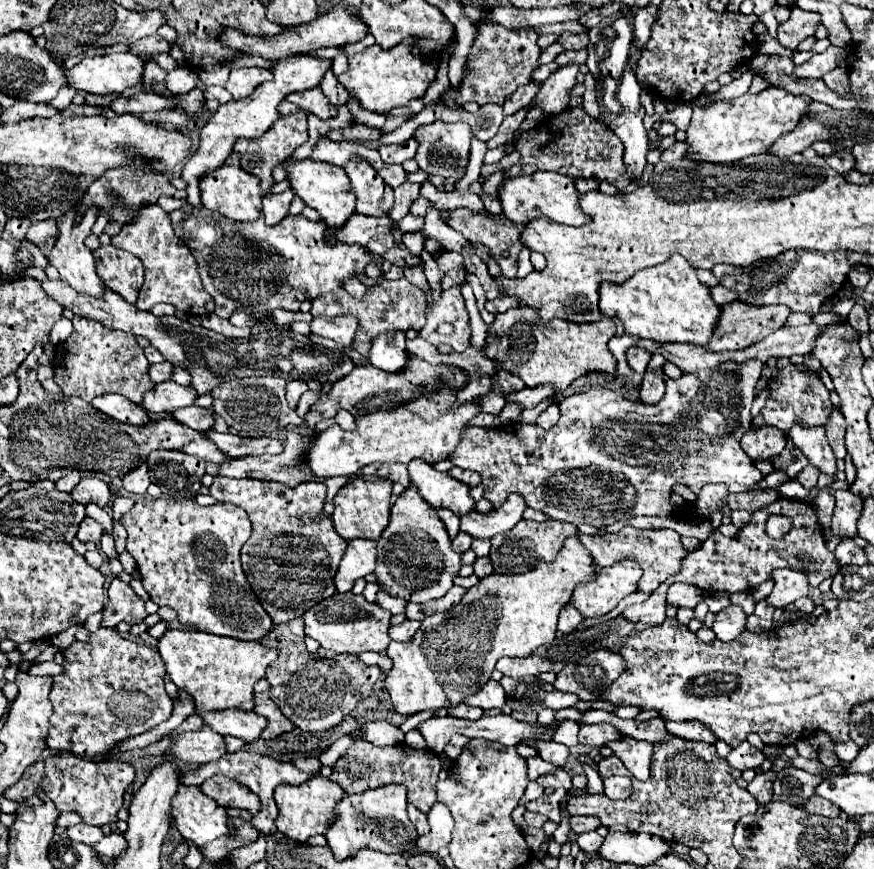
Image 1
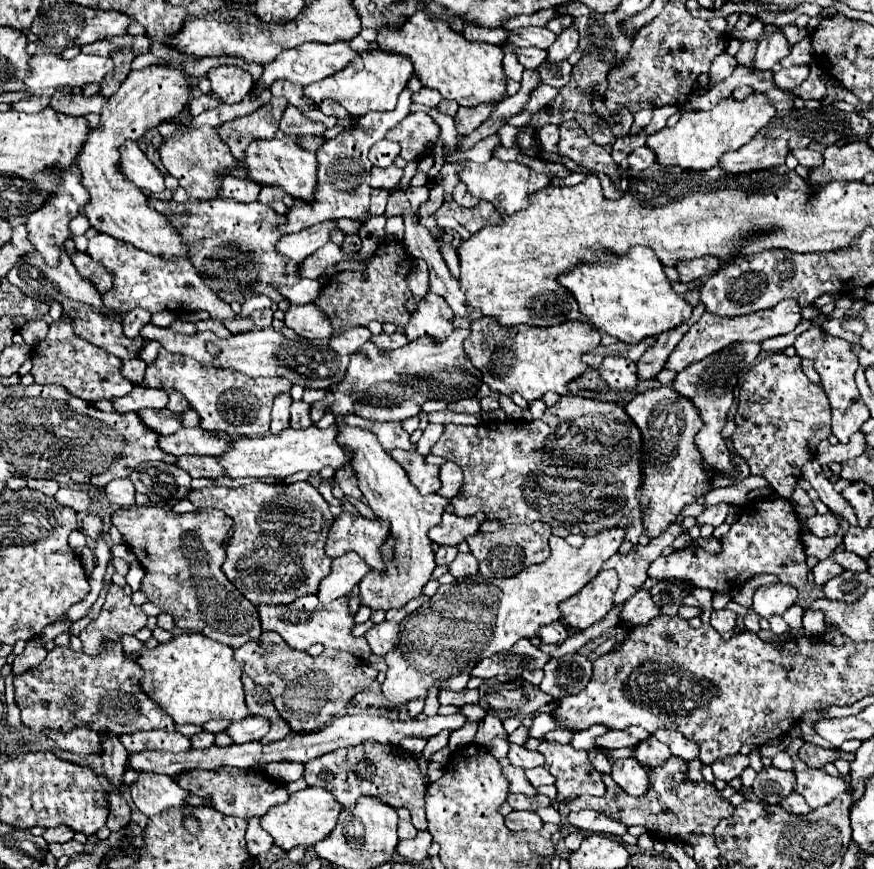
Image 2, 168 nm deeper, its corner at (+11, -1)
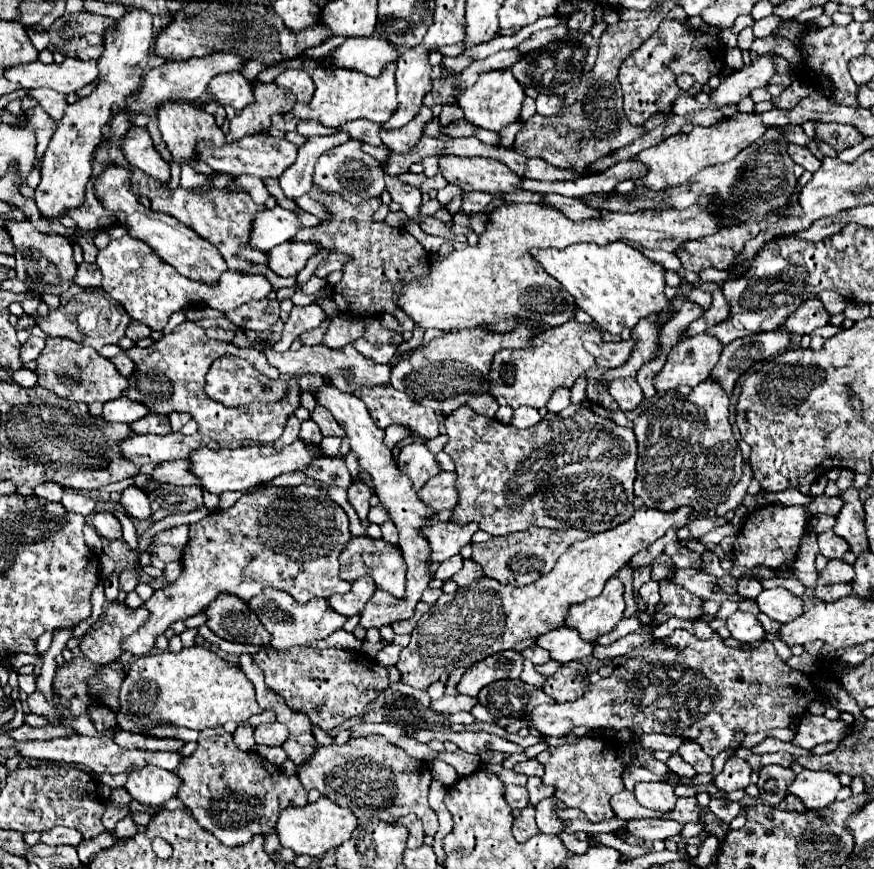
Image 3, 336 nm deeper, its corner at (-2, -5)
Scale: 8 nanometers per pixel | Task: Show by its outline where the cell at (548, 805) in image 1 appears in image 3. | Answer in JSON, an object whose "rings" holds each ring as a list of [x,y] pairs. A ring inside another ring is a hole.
{"rings":[[[506,786],[506,800],[512,808],[524,810],[528,806],[528,790],[522,786]]]}

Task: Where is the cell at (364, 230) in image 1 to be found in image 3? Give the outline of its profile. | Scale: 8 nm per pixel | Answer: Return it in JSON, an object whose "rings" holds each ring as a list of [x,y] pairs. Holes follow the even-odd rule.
{"rings":[[[286,242],[270,250],[270,266],[278,276],[298,276],[306,262],[320,250],[316,242]]]}

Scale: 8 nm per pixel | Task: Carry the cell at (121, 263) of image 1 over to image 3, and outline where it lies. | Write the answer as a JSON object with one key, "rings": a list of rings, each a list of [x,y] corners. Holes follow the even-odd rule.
{"rings":[[[82,262],[78,266],[78,274],[76,274],[76,284],[80,286],[90,286],[90,288],[102,288],[102,272],[96,264],[88,264]]]}

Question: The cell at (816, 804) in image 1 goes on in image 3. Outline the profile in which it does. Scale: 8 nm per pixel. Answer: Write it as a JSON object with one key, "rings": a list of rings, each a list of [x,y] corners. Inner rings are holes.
{"rings":[[[788,794],[788,798],[784,798],[784,802],[780,802],[780,806],[778,806],[778,808],[780,808],[780,810],[800,812],[800,814],[804,814],[804,812],[806,812],[804,802],[800,802],[800,798],[796,798],[794,794]]]}

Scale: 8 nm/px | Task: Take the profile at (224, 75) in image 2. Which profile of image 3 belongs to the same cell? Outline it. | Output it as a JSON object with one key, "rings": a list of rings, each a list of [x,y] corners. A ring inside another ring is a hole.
{"rings":[[[240,72],[218,74],[210,82],[210,90],[222,106],[228,104],[236,110],[242,110],[254,102],[254,84]]]}

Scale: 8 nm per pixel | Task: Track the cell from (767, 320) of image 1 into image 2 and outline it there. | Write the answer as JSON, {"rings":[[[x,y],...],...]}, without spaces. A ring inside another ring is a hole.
{"rings":[[[783,300],[779,302],[777,306],[769,308],[769,310],[759,310],[759,312],[753,312],[753,314],[747,314],[747,316],[739,316],[739,318],[719,318],[719,316],[713,316],[709,312],[705,312],[701,316],[699,322],[695,322],[689,332],[683,336],[683,340],[675,346],[675,352],[669,354],[667,362],[663,368],[667,370],[673,370],[673,372],[683,372],[687,366],[703,360],[705,356],[717,352],[717,350],[723,350],[725,346],[737,342],[737,340],[749,340],[749,342],[763,342],[765,338],[773,338],[773,336],[779,336],[779,334],[787,334],[791,330],[795,330],[795,326],[799,324],[801,320],[801,306],[795,302],[795,300]]]}

